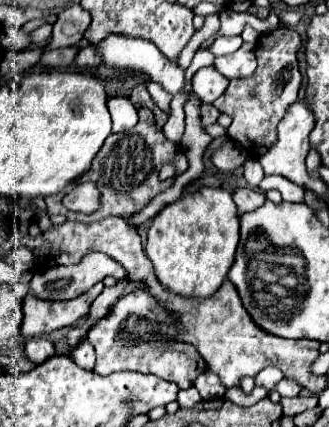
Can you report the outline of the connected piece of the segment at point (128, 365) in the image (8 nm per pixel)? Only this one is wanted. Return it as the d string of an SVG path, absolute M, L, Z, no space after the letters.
M147 287L133 289L89 329L87 337L97 351L97 363L93 371L101 375L115 371L153 373L165 381L177 383L179 389L189 389L207 369L207 363L195 345L177 341L177 321L179 319L171 311L165 311L163 303L155 299Z

